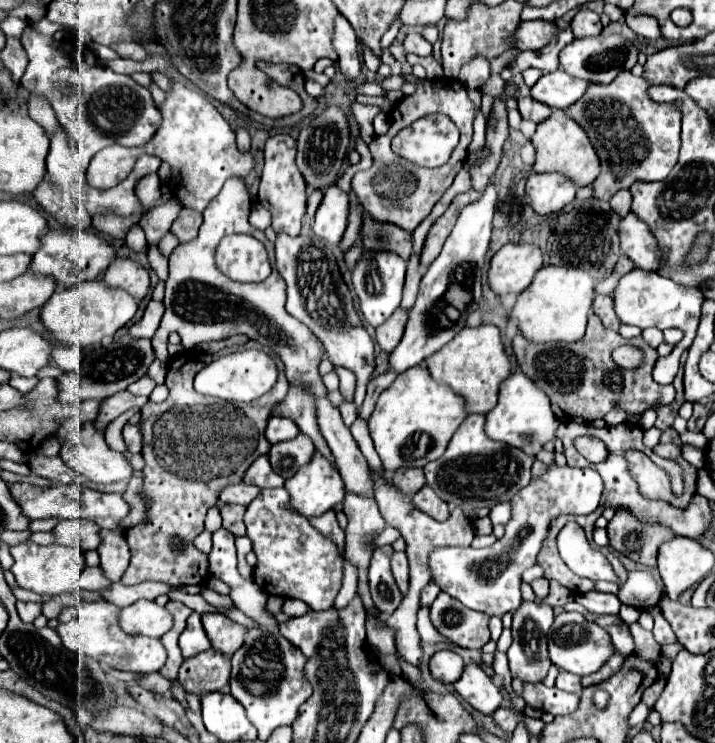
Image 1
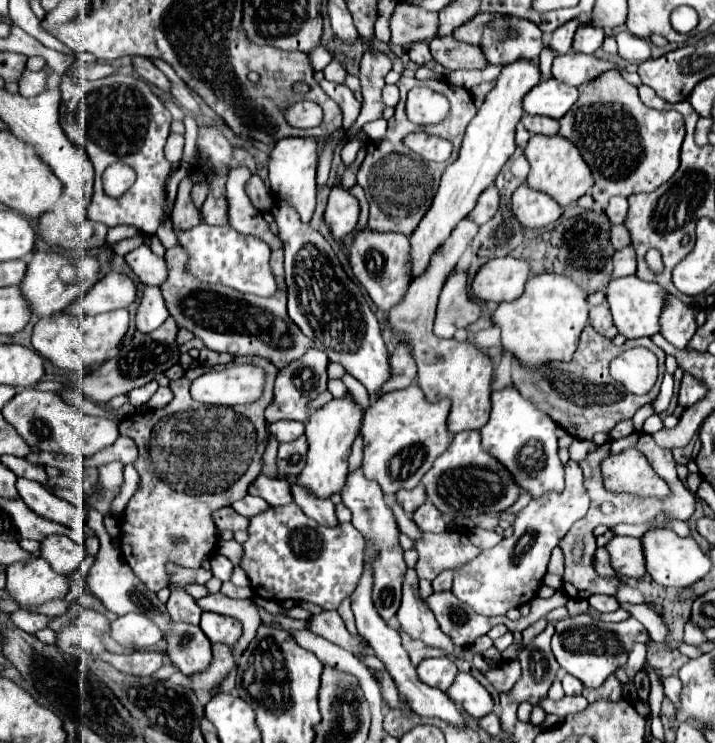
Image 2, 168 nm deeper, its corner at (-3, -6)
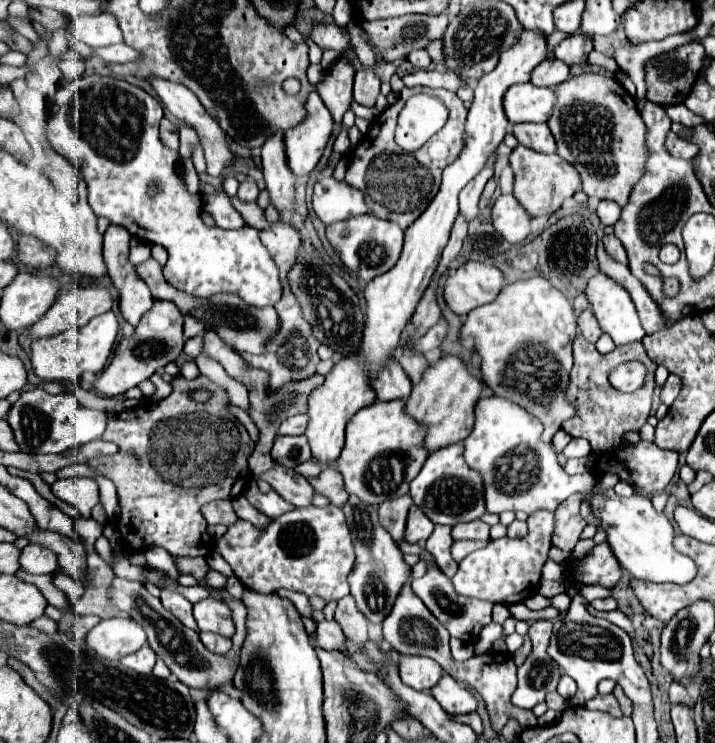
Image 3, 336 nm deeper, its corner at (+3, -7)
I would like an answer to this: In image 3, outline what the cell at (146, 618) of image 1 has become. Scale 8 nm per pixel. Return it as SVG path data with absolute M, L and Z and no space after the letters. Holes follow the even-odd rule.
M113 617L95 625L86 636L87 650L105 659L121 659L145 645L143 627L129 617Z

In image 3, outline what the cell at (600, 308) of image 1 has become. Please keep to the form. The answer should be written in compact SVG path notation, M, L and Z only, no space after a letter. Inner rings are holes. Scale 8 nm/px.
M585 309L585 311L579 315L577 323L579 323L579 329L581 329L583 337L585 337L587 341L591 341L591 343L597 343L597 339L601 337L603 331L601 331L601 327L599 327L593 311L591 311L591 309Z

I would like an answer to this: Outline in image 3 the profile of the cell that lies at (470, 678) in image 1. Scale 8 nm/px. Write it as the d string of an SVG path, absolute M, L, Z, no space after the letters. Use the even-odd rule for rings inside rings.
M447 673L431 689L431 693L439 701L439 705L451 715L471 713L477 709L477 699L473 697L473 693L463 683L459 683L457 679L451 679L451 675L447 675Z

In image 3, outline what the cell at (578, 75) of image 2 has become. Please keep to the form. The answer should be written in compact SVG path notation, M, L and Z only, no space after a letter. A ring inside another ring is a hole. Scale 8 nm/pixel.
M549 57L533 69L531 83L537 87L555 87L569 77L569 71L571 71L569 65L565 65L555 57Z

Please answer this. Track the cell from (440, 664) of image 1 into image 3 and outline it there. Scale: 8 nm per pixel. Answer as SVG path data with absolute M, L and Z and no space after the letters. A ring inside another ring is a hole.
M401 657L399 675L405 685L423 691L435 687L443 677L443 669L429 657Z

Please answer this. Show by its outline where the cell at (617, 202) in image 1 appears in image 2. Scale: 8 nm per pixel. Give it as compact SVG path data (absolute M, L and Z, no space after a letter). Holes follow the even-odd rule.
M615 196L615 198L609 200L609 206L605 208L605 214L611 220L611 224L623 224L625 216L627 216L627 208L629 208L627 198Z

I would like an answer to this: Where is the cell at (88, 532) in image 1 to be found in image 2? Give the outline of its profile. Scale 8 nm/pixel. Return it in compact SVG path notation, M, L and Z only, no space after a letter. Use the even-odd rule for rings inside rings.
M47 536L41 542L39 556L49 562L57 574L71 574L85 558L85 546L75 544L69 536Z

